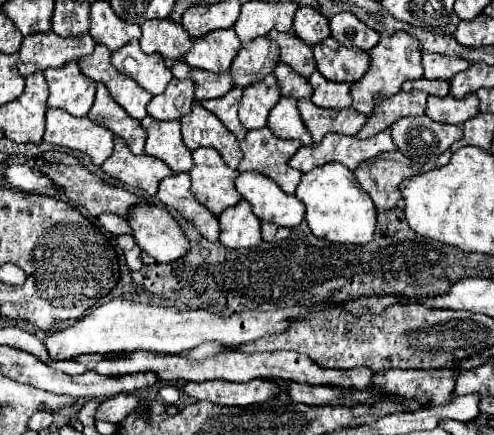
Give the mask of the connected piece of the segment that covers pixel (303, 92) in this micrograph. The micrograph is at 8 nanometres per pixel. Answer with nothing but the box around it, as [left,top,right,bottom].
[274,62,310,98]

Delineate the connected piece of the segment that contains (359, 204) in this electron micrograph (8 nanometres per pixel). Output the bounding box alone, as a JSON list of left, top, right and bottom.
[296,162,378,244]

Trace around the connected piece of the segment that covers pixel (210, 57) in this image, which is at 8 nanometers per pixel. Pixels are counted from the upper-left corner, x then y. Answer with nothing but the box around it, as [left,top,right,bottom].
[182,28,240,72]

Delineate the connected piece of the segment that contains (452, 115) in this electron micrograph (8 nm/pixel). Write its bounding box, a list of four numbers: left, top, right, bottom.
[426,94,478,126]

